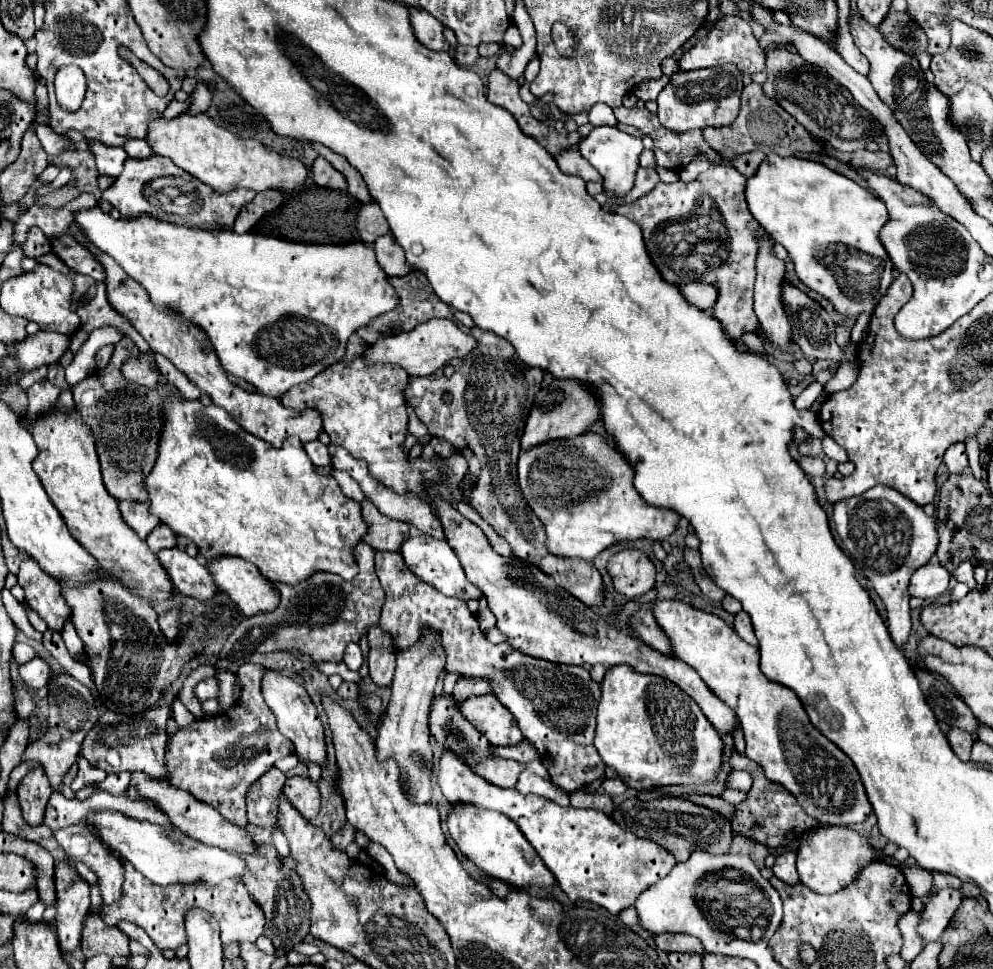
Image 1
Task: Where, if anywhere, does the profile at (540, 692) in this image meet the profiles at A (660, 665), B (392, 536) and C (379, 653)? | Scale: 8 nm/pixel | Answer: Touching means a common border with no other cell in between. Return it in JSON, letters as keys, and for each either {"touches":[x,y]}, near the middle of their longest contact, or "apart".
{"A":{"touches":[541,658]},"B":{"touches":[387,551]},"C":{"touches":[389,635]}}

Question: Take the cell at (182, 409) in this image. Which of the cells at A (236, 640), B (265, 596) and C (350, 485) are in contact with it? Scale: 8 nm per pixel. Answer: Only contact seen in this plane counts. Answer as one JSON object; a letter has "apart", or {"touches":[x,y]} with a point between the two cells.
{"A":{"touches":[328,572]},"B":{"touches":[243,559]},"C":{"touches":[342,491]}}

